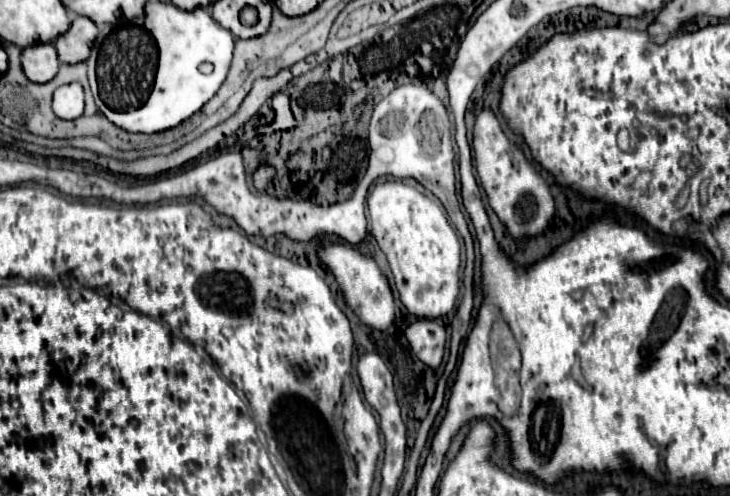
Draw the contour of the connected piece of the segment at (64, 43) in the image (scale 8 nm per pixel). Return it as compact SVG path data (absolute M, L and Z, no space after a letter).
M76 17L70 29L54 41L58 59L62 63L80 63L86 61L96 39L96 25L88 17Z

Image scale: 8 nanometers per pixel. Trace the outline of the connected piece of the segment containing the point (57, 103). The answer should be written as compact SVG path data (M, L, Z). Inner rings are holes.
M68 83L54 91L54 113L60 119L76 119L84 111L84 91L80 83Z

